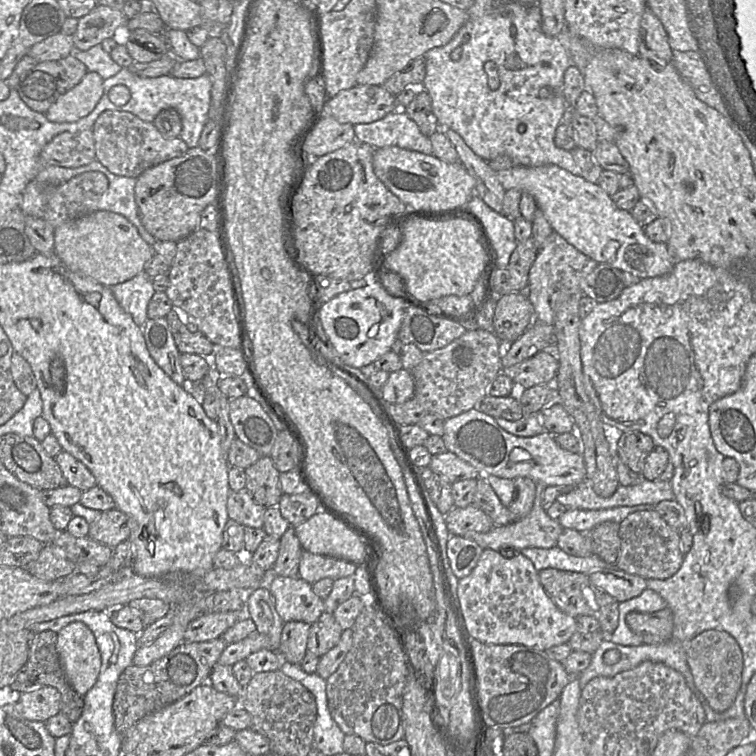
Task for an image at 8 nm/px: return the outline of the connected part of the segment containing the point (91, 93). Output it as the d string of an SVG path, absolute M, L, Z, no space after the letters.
M87 72L82 80L60 96L45 113L51 122L76 122L90 114L104 93L104 79L97 72Z

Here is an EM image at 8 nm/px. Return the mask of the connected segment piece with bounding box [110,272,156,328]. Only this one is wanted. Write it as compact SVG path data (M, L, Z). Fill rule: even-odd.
M142 272L133 278L110 286L120 306L143 328L148 320L148 304L155 294L152 278Z

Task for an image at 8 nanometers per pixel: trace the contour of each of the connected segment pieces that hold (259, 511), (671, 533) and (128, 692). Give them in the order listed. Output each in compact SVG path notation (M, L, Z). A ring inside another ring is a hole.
M230 489L227 500L228 517L243 526L263 528L266 508L257 503L246 489L233 491Z
M642 510L629 514L619 524L620 552L616 567L645 579L665 580L681 567L684 553L680 532L666 523L655 510Z
M222 637L205 642L183 641L170 653L149 665L128 666L119 677L113 700L117 732L125 736L144 716L183 698L197 686L208 683L212 669L227 645Z

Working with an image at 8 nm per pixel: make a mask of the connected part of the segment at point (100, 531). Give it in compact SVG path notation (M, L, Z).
M118 508L102 511L101 516L89 524L88 536L110 548L128 539L135 527L134 518Z

